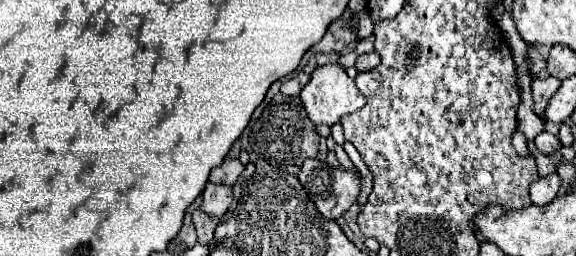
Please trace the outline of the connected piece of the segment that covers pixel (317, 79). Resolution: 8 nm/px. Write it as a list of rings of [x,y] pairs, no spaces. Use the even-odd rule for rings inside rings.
[[[326,63],[322,67],[318,67],[312,77],[310,83],[300,91],[300,99],[304,103],[304,109],[308,113],[308,117],[312,119],[314,125],[326,123],[326,125],[334,125],[338,123],[344,115],[350,115],[358,109],[364,107],[366,97],[358,91],[354,79],[350,79],[344,71],[344,67],[340,67],[338,63]]]

